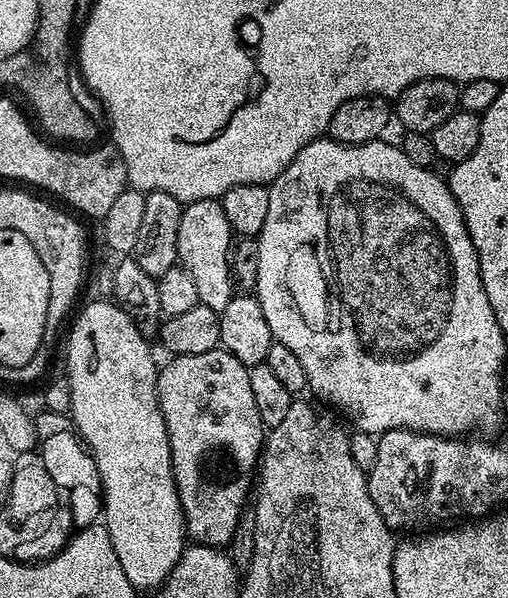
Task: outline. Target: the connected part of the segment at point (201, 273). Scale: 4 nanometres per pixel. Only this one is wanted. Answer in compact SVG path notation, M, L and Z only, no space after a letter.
M204 198L190 202L182 209L177 233L177 260L181 269L195 280L195 292L199 292L199 303L218 312L225 310L235 297L235 286L229 273L229 255L235 235L227 224L220 201Z

